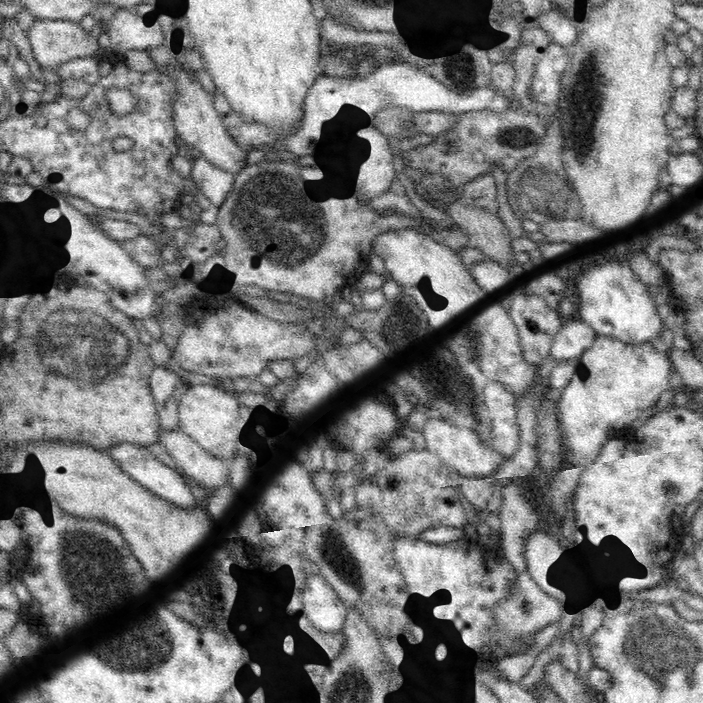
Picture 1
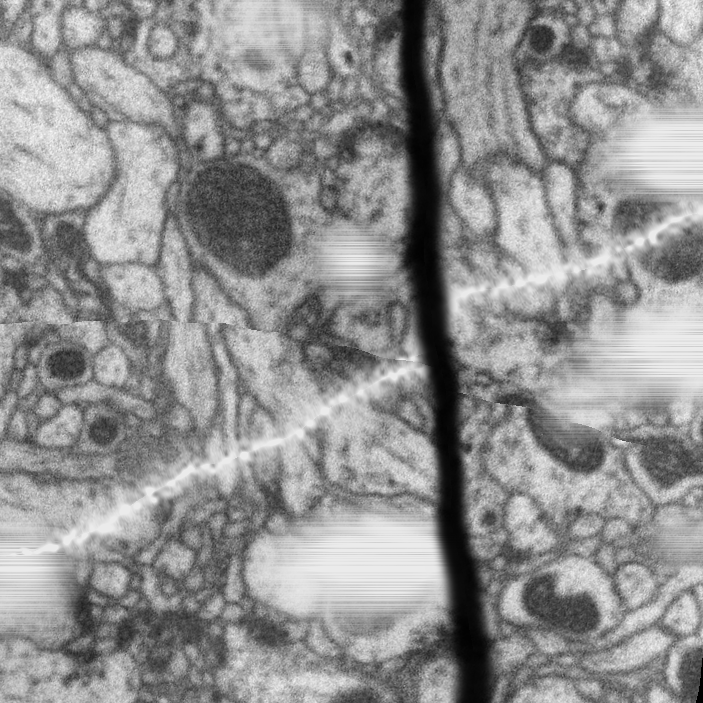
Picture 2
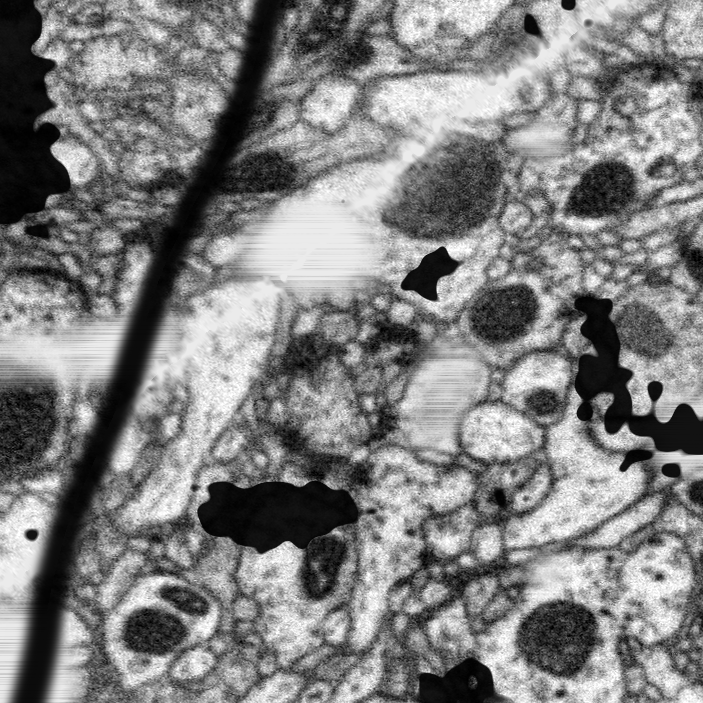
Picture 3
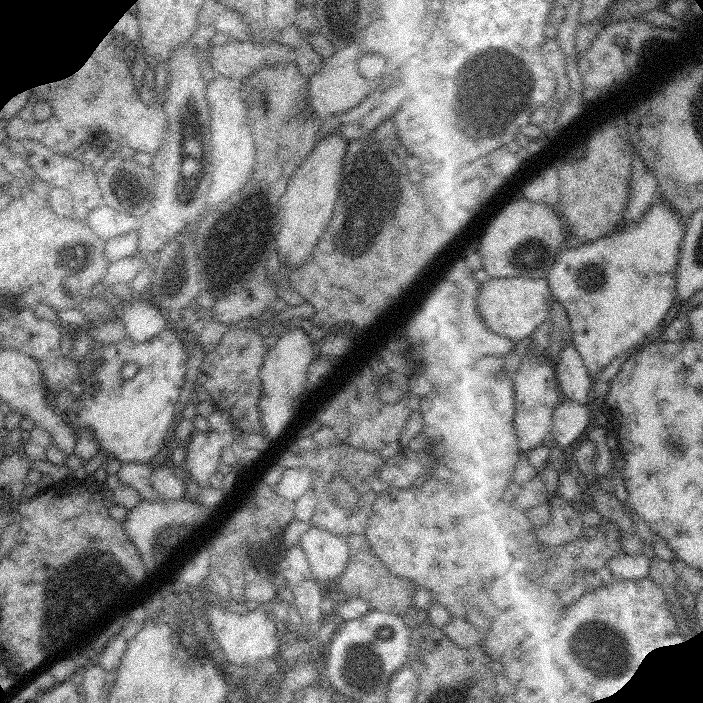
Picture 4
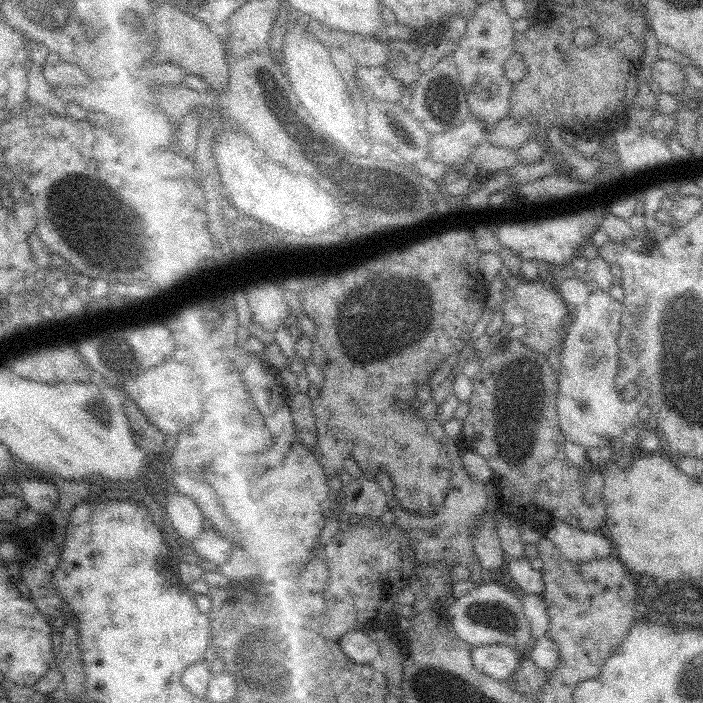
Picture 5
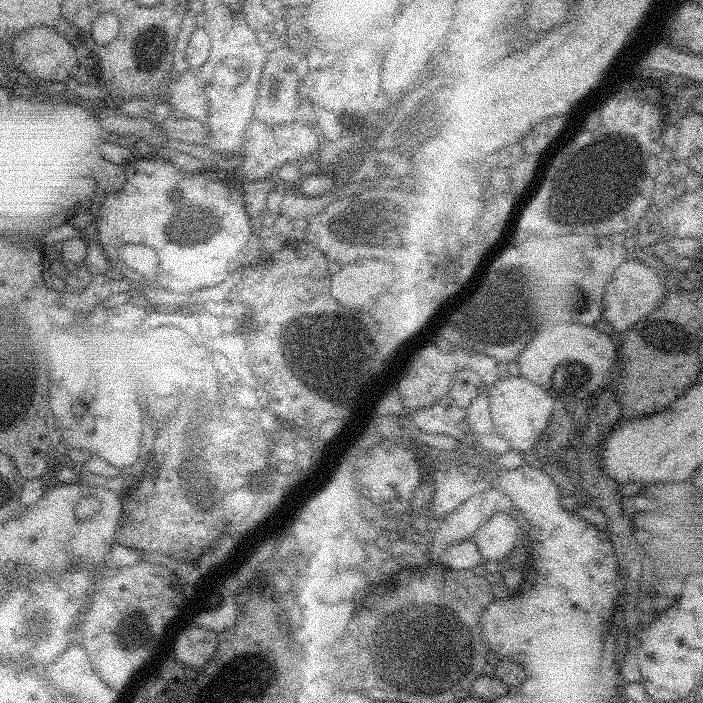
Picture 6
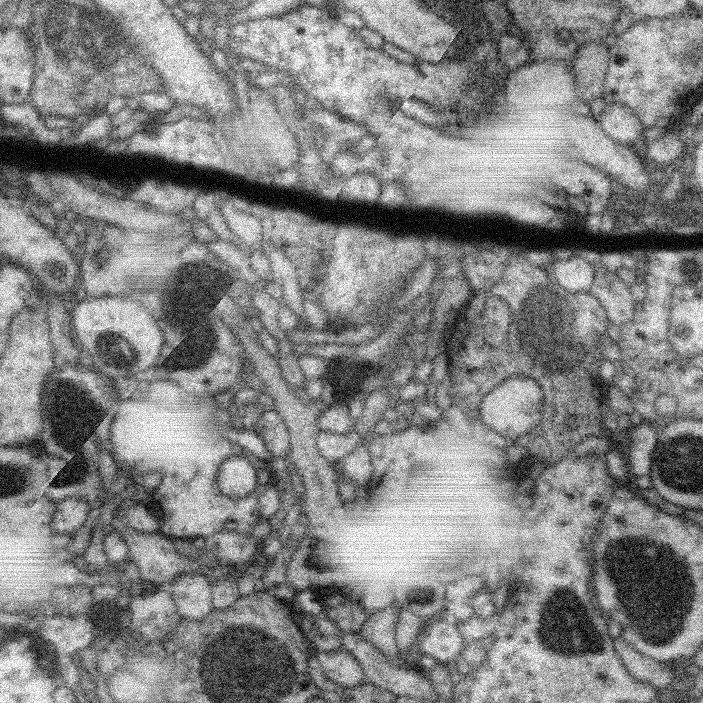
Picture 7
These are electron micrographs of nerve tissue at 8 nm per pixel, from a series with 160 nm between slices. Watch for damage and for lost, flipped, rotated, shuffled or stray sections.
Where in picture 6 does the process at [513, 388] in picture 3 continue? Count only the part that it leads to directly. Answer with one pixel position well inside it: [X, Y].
[570, 361]

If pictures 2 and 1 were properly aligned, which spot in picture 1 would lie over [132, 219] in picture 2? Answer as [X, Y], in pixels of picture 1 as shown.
[300, 122]

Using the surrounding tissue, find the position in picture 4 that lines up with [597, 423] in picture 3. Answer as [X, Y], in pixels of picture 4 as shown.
[578, 252]

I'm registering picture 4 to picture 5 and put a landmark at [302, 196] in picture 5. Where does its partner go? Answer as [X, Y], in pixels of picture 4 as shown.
[303, 176]

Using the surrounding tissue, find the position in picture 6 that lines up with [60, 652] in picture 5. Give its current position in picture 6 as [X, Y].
[635, 665]

